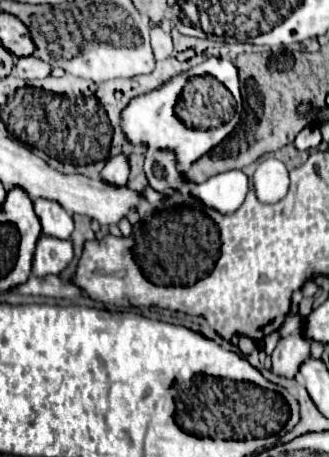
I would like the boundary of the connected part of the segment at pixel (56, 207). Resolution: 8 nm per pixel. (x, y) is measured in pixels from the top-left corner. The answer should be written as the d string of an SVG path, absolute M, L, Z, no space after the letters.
M35 199L35 213L41 221L43 235L57 237L57 239L69 239L73 233L73 219L71 215L57 203L49 199Z

